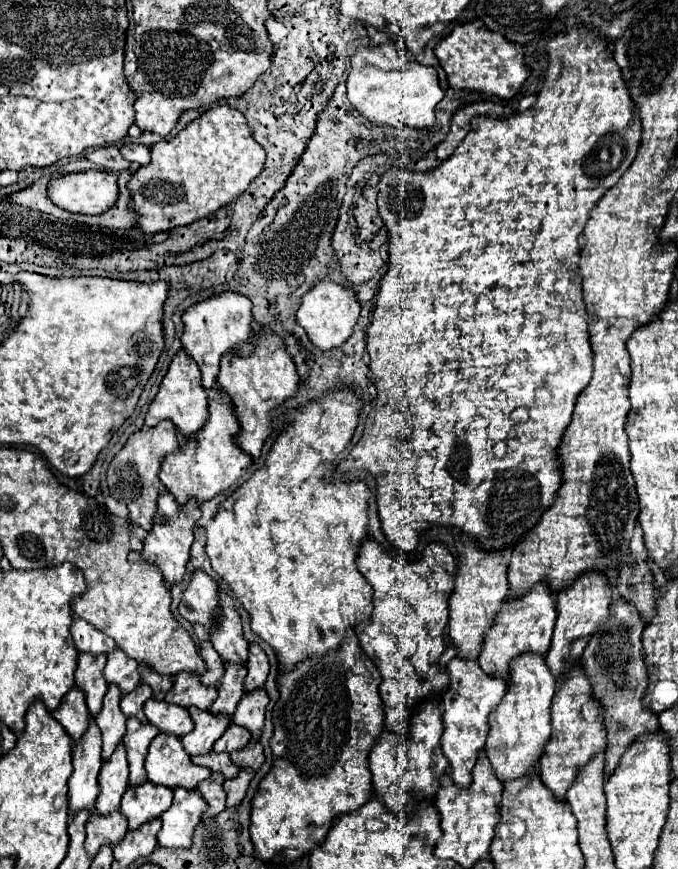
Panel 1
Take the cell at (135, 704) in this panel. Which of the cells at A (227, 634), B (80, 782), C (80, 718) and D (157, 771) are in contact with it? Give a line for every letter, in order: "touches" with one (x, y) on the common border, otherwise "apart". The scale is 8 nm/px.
A: apart
B: apart
C: apart
D: apart

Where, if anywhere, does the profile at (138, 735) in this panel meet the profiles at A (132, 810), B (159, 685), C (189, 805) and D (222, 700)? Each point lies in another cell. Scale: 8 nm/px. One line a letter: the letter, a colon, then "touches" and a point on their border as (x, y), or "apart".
A: touches (137, 785)
B: apart
C: apart
D: apart

